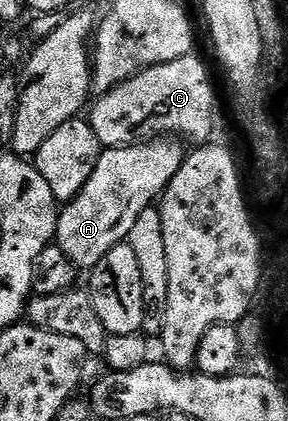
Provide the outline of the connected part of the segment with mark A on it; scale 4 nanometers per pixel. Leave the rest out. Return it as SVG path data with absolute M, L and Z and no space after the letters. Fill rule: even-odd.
M165 137L137 146L103 149L92 176L88 178L88 184L84 184L81 192L61 207L58 215L56 244L68 256L68 260L72 260L72 264L78 267L79 271L93 270L96 264L100 264L100 260L104 260L108 252L112 252L112 248L123 245L129 239L140 212L151 209L161 199L162 191L166 189L172 176L176 176L176 172L182 166L184 149L182 150L181 145L183 146L181 141Z

